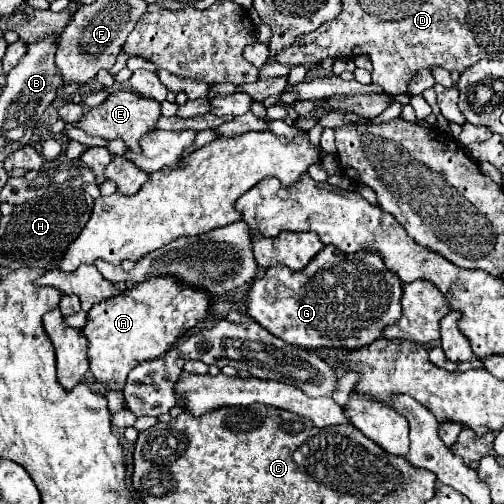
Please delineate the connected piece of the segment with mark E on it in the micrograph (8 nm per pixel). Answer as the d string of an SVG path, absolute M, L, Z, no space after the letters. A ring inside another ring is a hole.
M120 89L120 91L112 91L98 107L88 109L86 115L82 115L82 119L74 123L74 127L82 129L86 135L92 137L104 137L104 139L122 137L126 147L130 147L132 151L140 151L138 149L140 137L146 135L150 129L154 129L158 119L160 119L160 105L154 99L144 99L134 91Z

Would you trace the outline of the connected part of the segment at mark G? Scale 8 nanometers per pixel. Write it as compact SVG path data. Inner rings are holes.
M324 247L302 271L290 271L288 267L270 267L262 277L254 279L248 293L248 315L260 323L266 331L282 341L302 349L358 349L380 339L384 327L396 323L400 317L402 283L394 281L394 273L386 269L382 257L376 251L342 253L336 247Z

